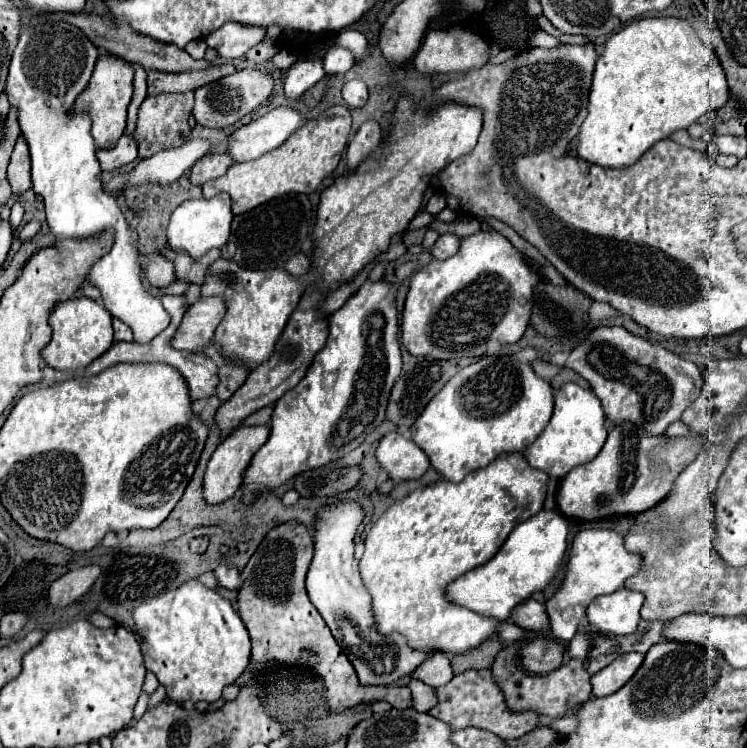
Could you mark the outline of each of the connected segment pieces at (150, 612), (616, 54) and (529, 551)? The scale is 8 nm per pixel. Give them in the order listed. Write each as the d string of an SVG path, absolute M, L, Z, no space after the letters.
M196 579L182 583L180 587L152 597L134 611L134 623L142 635L142 655L144 667L152 671L158 681L166 687L166 693L172 701L216 701L222 695L222 689L234 683L250 661L250 637L240 615L234 611L232 603L218 595L214 589L202 585Z
M644 17L624 25L606 43L596 61L588 97L588 115L580 125L576 155L592 165L622 169L634 165L652 145L668 139L674 131L686 129L708 111L718 111L728 101L726 75L714 55L690 27L676 17Z
M542 509L534 517L522 521L508 535L500 551L488 563L484 563L484 567L478 567L458 577L446 589L446 595L450 601L474 609L480 615L508 619L516 605L530 599L536 591L544 591L552 583L566 553L566 545L568 545L566 539L568 539L566 517L558 511Z

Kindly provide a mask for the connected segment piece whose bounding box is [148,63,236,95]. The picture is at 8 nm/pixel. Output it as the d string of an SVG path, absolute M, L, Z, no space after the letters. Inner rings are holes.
M230 63L206 69L206 71L186 71L186 73L148 71L148 95L194 91L194 89L198 89L210 81L216 81L224 75L230 75L234 71L236 71L236 67Z

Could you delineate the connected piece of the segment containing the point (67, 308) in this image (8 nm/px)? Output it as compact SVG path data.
M74 297L60 303L50 313L50 327L52 327L52 341L44 349L44 361L62 371L78 371L92 363L94 357L102 355L114 341L112 337L112 315L94 299L88 297Z

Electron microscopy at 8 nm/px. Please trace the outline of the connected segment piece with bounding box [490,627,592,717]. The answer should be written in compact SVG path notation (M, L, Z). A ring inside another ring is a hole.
M584 627L578 629L574 639L568 643L566 659L564 659L566 663L562 663L558 669L544 673L544 675L532 675L518 663L520 661L520 649L522 649L520 643L508 643L506 647L502 647L500 653L494 657L490 671L492 671L492 679L500 685L502 693L504 693L508 711L514 711L514 713L534 711L538 715L564 717L566 713L570 713L578 705L586 703L590 699L590 693L592 693L590 673L584 669L584 661L590 653L590 639L592 637Z

